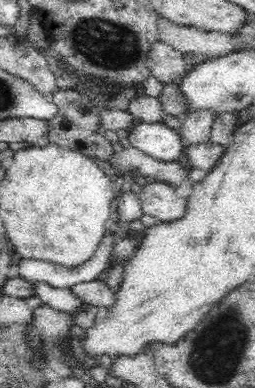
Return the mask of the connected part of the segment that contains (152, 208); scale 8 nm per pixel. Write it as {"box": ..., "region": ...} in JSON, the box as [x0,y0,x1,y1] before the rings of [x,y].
{"box":[138,181,187,223],"region":[[[156,181],[142,183],[138,199],[142,214],[153,216],[157,222],[170,223],[179,220],[185,212],[187,198],[177,195],[175,187]]]}

